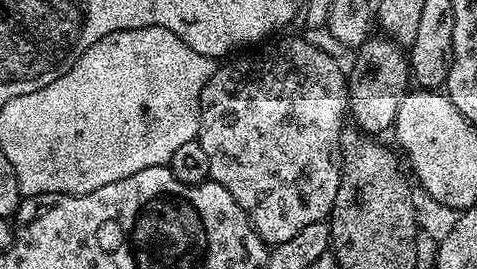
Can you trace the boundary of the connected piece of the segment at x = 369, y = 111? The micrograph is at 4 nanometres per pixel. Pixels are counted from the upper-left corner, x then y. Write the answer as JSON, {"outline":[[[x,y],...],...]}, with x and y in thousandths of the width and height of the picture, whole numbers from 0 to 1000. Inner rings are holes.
{"outline":[[[776,138],[757,178],[740,193],[742,253],[730,264],[730,428],[740,468],[767,491],[769,502],[799,506],[799,487],[816,491],[830,450],[830,416],[839,409],[839,375],[847,375],[864,309],[855,204],[841,171],[818,138],[786,145]]]}

